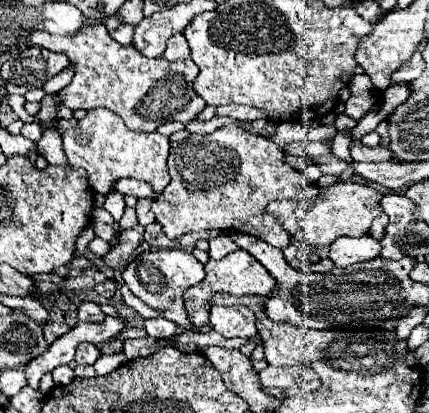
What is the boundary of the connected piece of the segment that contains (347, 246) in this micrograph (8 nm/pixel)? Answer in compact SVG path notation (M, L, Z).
M360 236L360 238L338 238L330 246L330 260L338 268L346 268L356 262L364 262L370 258L376 258L380 254L380 242L372 236Z

